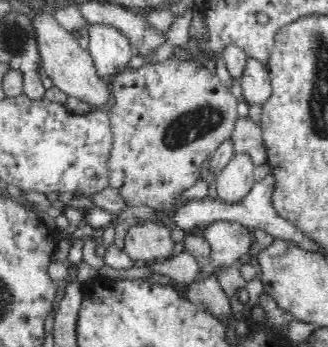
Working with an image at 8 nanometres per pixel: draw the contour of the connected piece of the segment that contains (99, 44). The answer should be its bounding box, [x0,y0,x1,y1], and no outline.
[89,24,135,80]

